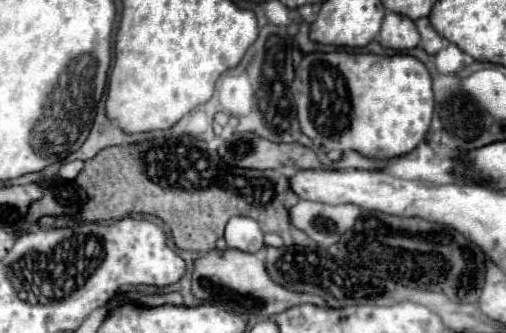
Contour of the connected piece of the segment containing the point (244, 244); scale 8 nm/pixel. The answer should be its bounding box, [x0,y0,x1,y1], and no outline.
[224,216,264,252]

